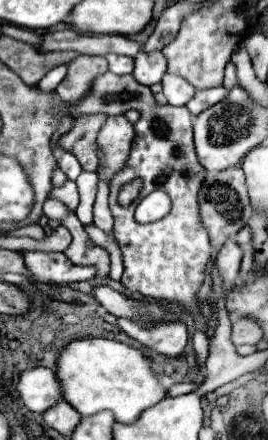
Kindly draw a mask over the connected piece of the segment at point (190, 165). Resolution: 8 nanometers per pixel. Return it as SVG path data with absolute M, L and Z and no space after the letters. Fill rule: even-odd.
M103 74L93 82L93 88L81 104L67 108L59 100L59 110L67 114L77 112L105 112L105 114L121 114L129 108L135 108L141 112L141 118L134 124L135 138L131 144L129 160L125 162L125 168L113 176L110 183L109 207L115 218L115 238L121 246L123 260L125 260L125 272L121 278L121 284L129 292L139 292L147 298L155 300L167 300L167 302L179 302L185 310L189 310L195 316L195 326L201 332L207 332L207 322L197 306L195 294L203 284L205 268L211 258L211 246L207 232L199 220L197 210L197 192L201 188L201 182L207 174L207 170L197 162L195 148L193 148L193 126L191 126L191 112L181 106L175 108L171 104L159 106L147 86L137 84L137 80L117 74ZM135 176L143 178L143 192L139 198L129 206L121 208L117 204L117 192L119 188L133 180ZM163 190L171 198L171 212L153 222L153 224L139 224L135 220L135 208L137 204L151 192Z

